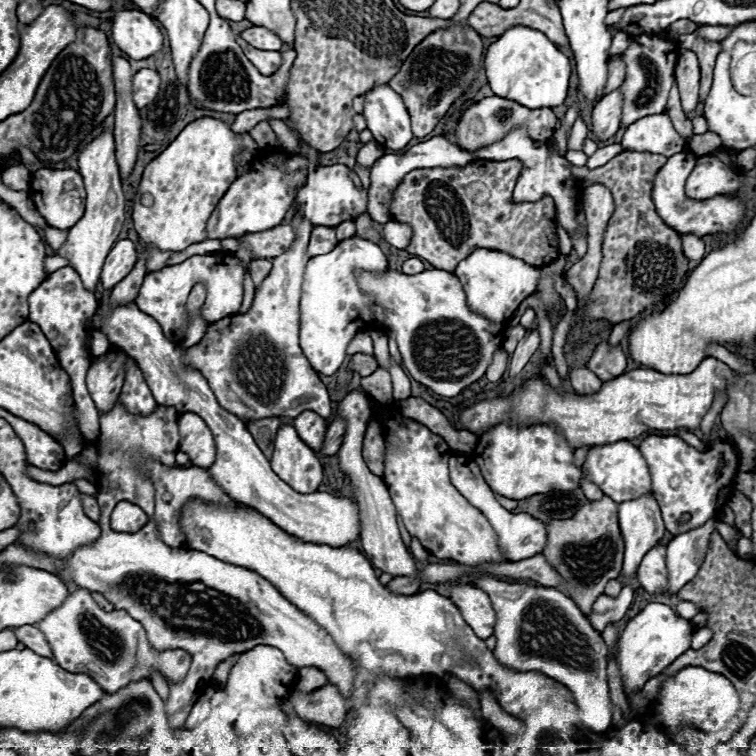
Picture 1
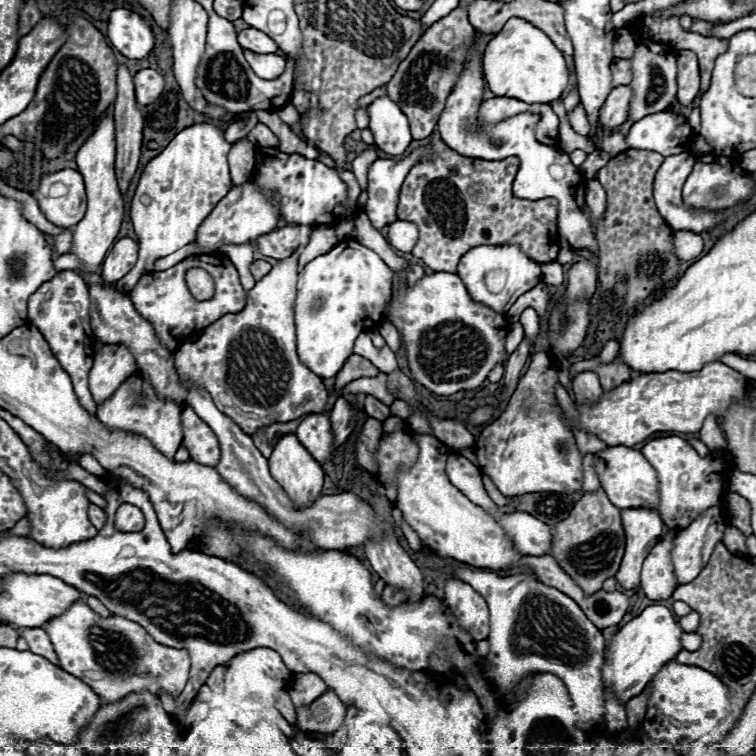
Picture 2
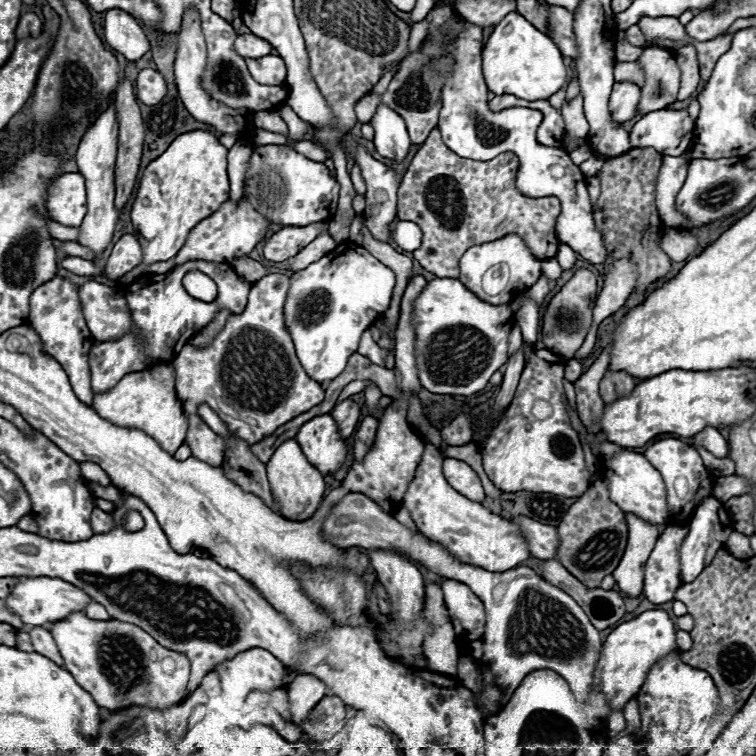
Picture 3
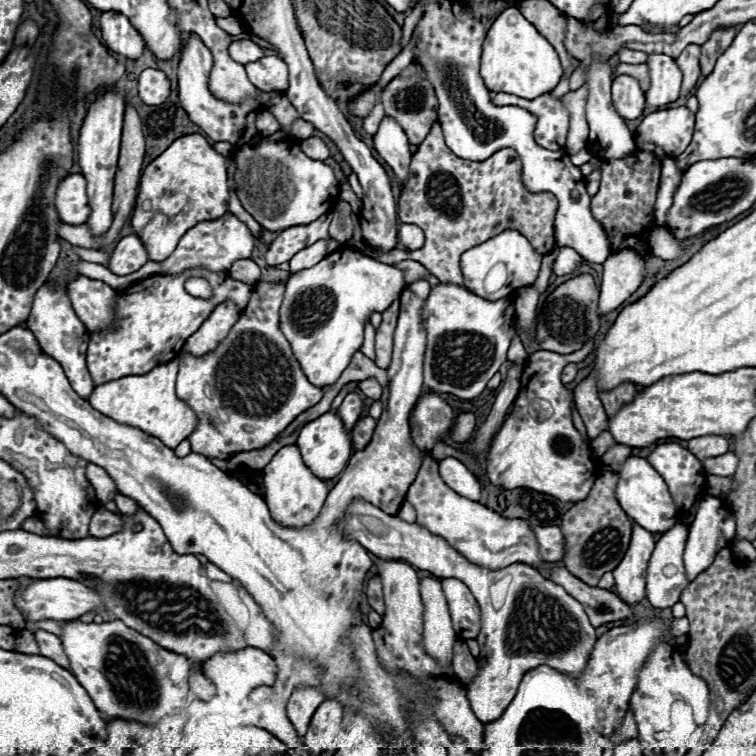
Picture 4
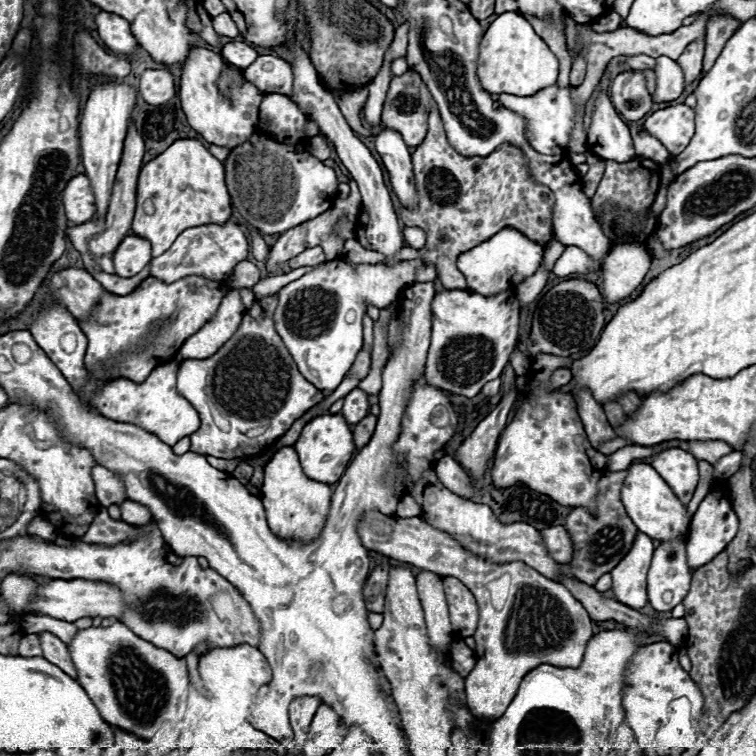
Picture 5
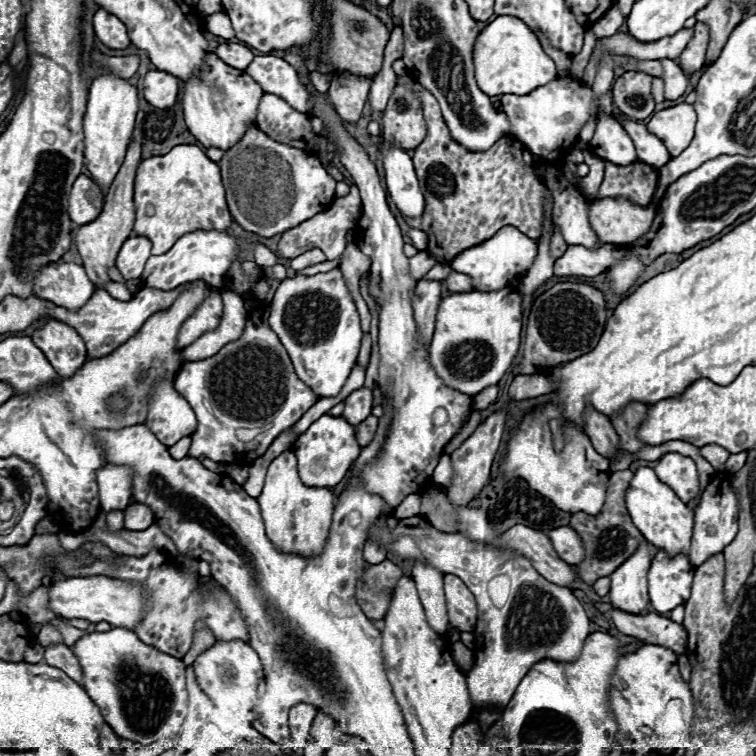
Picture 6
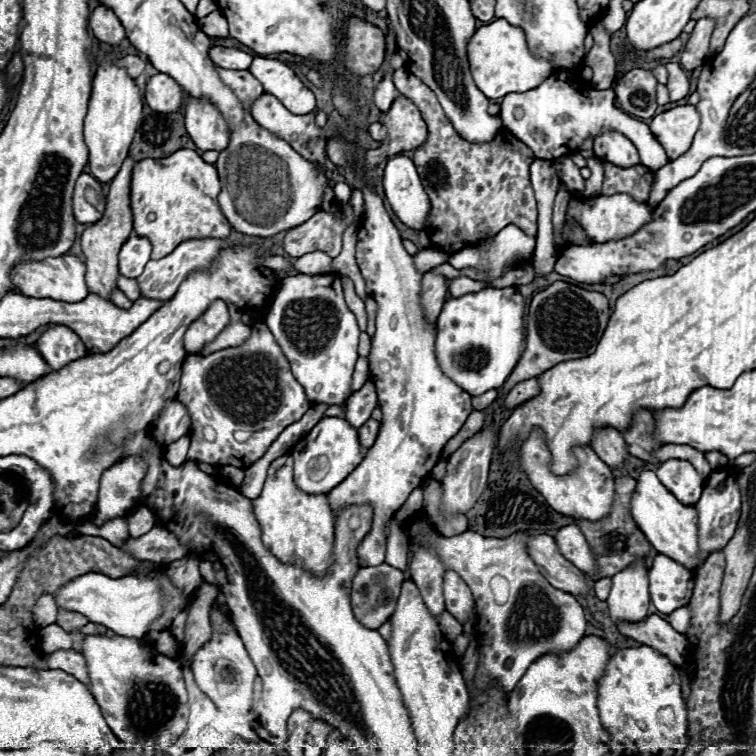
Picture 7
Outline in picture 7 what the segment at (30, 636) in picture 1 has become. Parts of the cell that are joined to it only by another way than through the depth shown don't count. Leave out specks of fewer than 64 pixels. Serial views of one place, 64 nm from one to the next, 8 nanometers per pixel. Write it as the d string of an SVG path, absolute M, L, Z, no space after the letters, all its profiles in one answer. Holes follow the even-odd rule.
M56 650L52 654L46 654L46 660L48 660L48 666L50 668L64 670L70 676L78 678L82 684L88 686L86 662L84 662L84 656L80 652L74 652L74 650Z

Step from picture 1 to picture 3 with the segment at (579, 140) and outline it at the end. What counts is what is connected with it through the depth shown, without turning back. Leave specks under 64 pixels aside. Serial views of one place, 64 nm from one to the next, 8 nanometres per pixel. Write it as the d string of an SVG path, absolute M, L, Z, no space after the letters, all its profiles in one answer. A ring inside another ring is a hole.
M582 96L574 98L572 102L566 102L562 106L562 116L566 122L566 130L570 136L574 138L586 138L588 136L588 122L584 118L584 110L582 110Z

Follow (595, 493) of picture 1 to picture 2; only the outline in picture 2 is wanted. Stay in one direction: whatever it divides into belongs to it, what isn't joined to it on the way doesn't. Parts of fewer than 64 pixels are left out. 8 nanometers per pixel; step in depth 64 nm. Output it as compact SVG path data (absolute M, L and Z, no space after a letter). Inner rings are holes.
M587 454L586 456L583 457L582 461L584 469L582 491L585 493L593 493L597 491L597 489L600 487L600 482L594 470L593 460L594 455Z

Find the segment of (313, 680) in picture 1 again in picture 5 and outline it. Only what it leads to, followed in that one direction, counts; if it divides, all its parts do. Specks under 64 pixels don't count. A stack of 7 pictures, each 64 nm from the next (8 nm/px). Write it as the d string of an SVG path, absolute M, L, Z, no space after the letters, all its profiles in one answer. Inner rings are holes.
M298 696L294 698L289 706L289 720L291 727L296 734L296 746L300 748L307 739L308 728L312 719L320 706L320 698L316 696Z

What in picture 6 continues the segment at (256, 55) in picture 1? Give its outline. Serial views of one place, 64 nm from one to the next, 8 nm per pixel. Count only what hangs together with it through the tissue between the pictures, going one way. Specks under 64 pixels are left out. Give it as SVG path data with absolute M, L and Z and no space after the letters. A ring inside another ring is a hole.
M256 56L256 60L246 68L264 92L284 98L298 112L308 112L308 92L300 84L298 72L282 58L276 56Z

